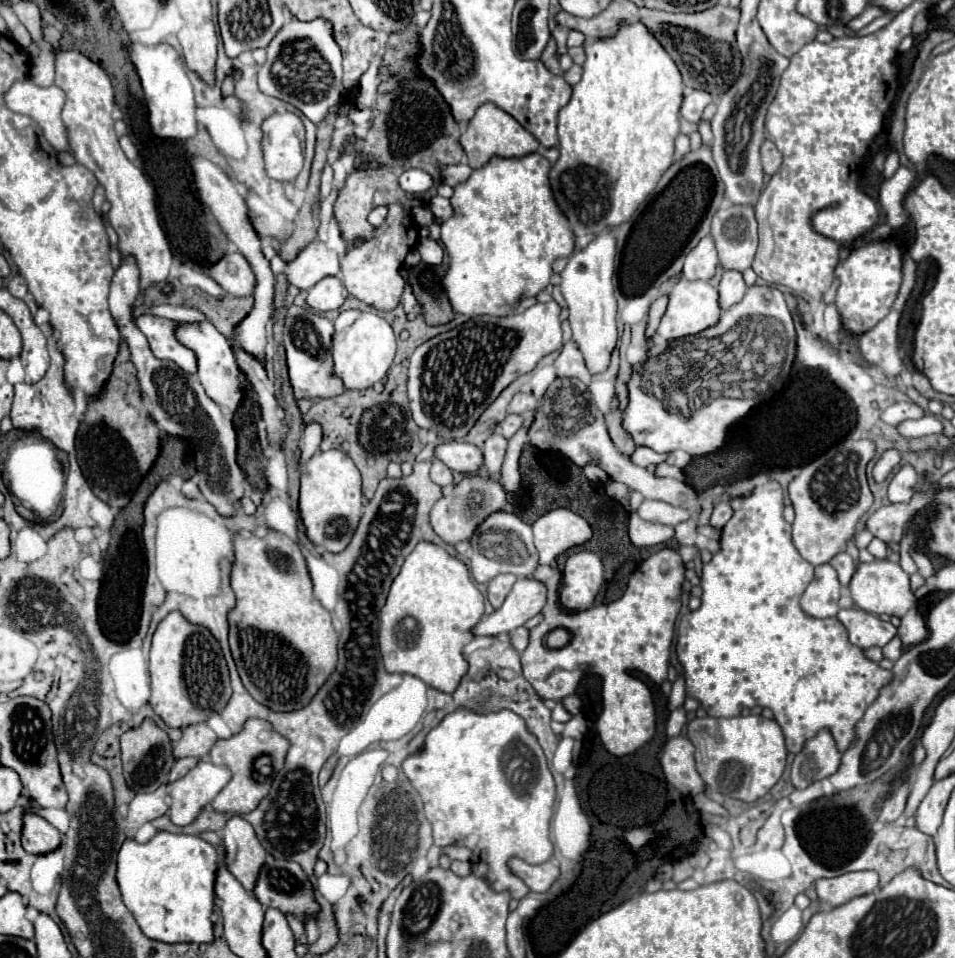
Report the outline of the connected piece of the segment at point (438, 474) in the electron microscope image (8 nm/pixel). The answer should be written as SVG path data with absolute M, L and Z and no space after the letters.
M433 461L433 467L431 467L431 481L437 483L439 487L451 485L451 483L453 483L453 473L451 473L451 469L449 469L445 463Z

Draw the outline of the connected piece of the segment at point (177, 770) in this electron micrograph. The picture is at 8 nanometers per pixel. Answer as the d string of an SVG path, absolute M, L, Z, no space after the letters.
M185 757L185 759L179 759L179 761L175 763L175 767L171 769L169 781L177 781L177 779L181 779L181 777L187 775L187 771L191 771L197 763L199 763L197 757Z

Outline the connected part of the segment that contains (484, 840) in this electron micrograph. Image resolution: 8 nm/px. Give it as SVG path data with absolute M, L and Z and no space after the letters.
M457 709L453 713L449 713L435 729L429 731L427 739L425 739L425 751L421 753L415 753L411 755L409 759L403 761L403 773L407 775L407 779L411 781L411 785L419 791L421 799L423 799L423 805L425 805L425 817L427 821L431 821L433 825L433 841L447 841L447 843L457 843L457 845L463 845L467 849L471 849L473 857L471 861L473 863L487 863L487 883L493 891L507 891L513 899L523 899L525 895L529 895L529 887L523 883L523 879L519 879L517 875L511 875L511 867L507 867L509 859L517 857L517 859L523 859L525 863L545 863L547 859L551 859L553 855L553 843L549 839L549 823L551 823L551 813L553 813L553 803L555 803L555 781L553 781L553 775L547 767L547 759L537 743L537 739L527 731L525 727L525 721L515 715L513 711L499 711L499 713L487 713L487 715L481 715L481 713L473 713L473 711L467 711L467 709Z

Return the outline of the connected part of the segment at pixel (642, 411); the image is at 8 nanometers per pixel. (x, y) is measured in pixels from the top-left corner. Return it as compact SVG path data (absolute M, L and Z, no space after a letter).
M639 371L633 373L629 381L629 407L625 409L623 417L623 427L631 433L637 445L647 445L657 453L669 453L675 449L683 449L691 455L707 455L719 451L729 435L729 429L739 423L753 407L757 401L743 401L743 399L715 399L709 405L703 405L697 409L689 419L677 413L669 413L663 407L663 401L655 399L653 395L647 395L643 391L643 381Z

